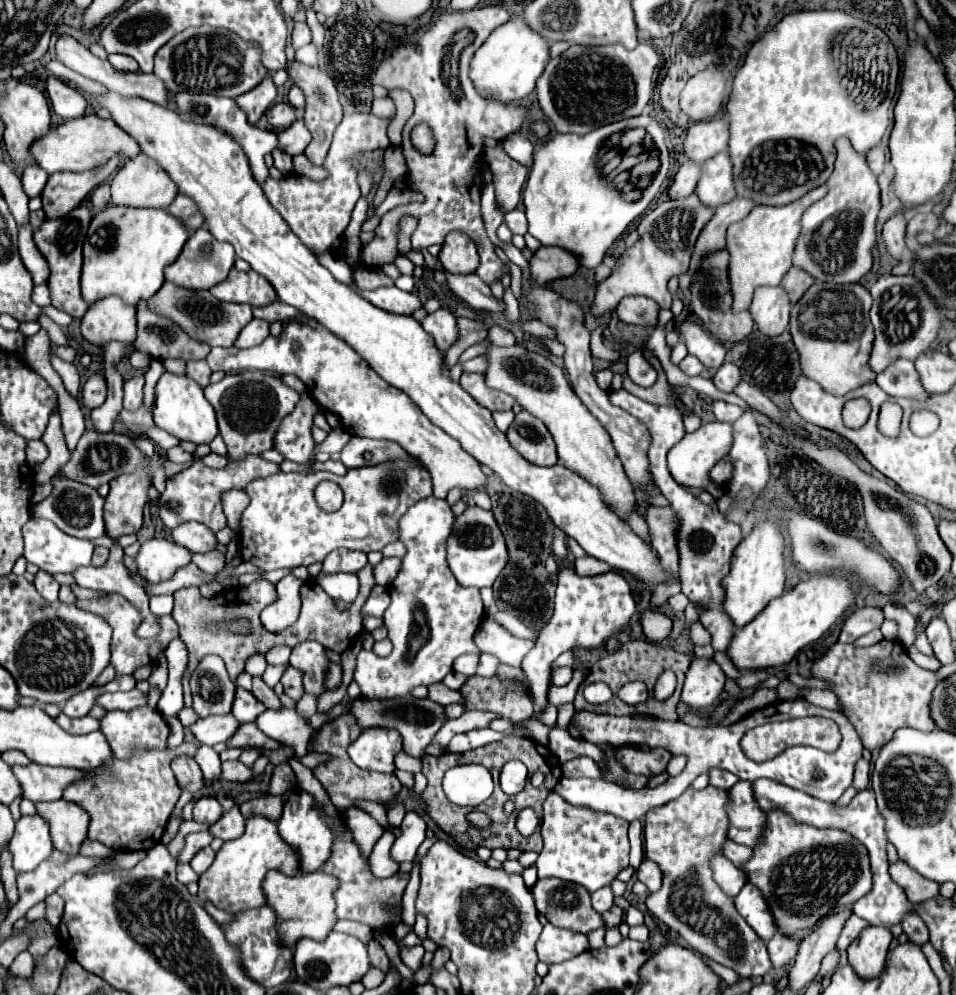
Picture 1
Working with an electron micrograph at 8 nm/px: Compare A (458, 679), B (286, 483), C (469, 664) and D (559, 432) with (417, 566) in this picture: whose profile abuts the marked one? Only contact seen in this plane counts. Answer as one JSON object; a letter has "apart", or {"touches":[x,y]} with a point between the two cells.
{"A":{"touches":[445,675]},"B":{"touches":[405,512]},"C":{"touches":[463,654]},"D":"apart"}

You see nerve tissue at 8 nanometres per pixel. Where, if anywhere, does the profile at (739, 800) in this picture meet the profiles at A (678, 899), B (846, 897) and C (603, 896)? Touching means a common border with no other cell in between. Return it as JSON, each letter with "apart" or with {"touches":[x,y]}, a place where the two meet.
{"A":{"touches":[726,813]},"B":{"touches":[762,829]},"C":"apart"}

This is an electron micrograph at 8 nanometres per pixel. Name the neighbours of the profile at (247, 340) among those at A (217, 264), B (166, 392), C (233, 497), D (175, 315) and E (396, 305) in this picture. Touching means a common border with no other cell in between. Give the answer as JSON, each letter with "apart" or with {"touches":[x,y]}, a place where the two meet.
{"A":"apart","B":"apart","C":"apart","D":{"touches":[240,330]},"E":"apart"}

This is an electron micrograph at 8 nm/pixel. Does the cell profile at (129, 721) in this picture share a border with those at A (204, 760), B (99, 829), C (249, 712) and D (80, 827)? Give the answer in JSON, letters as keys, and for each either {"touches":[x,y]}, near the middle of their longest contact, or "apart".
{"A":"apart","B":{"touches":[138,749]},"C":"apart","D":"apart"}

